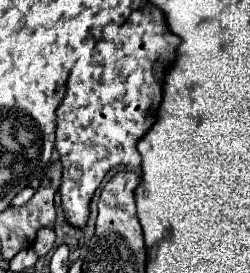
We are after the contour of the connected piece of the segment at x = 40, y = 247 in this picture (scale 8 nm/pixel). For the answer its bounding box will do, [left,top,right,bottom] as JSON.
[33,228,55,256]

